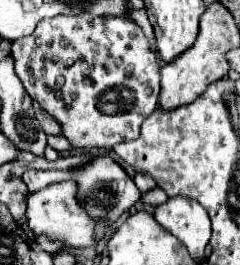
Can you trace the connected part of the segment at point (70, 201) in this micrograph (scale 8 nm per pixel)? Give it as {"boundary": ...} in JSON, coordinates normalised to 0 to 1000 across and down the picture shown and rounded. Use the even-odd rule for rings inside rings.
{"boundary":[[[263,683],[238,698],[204,698],[204,713],[179,713],[163,728],[121,736],[113,751],[113,842],[121,864],[146,887],[196,879],[213,902],[246,902],[271,917],[271,932],[379,932],[404,925],[388,909],[388,826],[363,819],[363,804],[338,789],[321,743],[313,743],[321,698],[296,683]]]}

